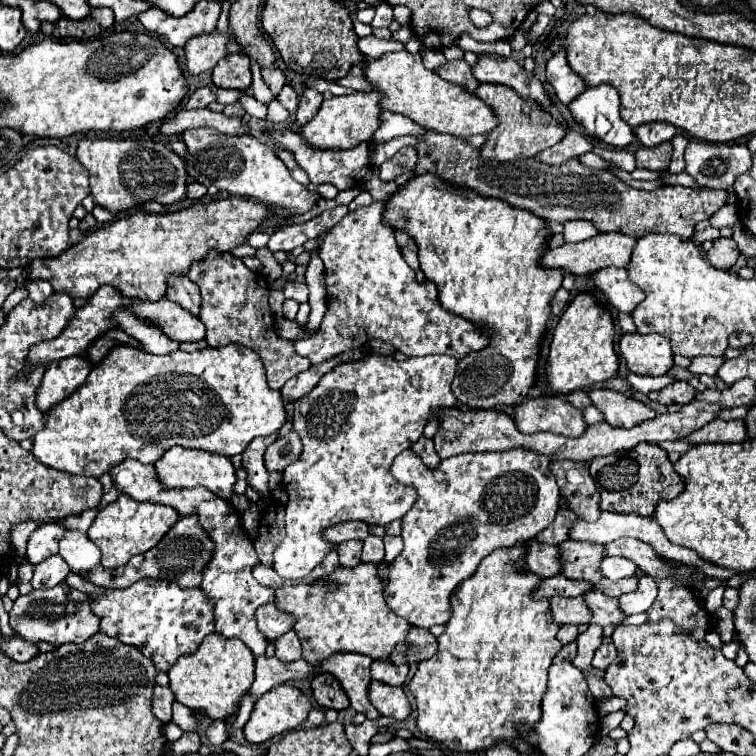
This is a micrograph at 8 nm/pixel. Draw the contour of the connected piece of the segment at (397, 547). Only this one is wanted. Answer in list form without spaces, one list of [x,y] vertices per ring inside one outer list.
[[[385,535],[384,538],[385,556],[384,561],[391,563],[403,550],[401,536]]]

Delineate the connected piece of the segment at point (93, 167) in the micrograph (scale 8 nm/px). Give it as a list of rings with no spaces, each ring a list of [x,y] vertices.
[[[151,138],[139,140],[87,140],[77,146],[77,160],[91,174],[91,194],[99,206],[119,214],[137,208],[145,202],[159,202],[171,206],[185,198],[185,168],[183,160],[163,142]]]

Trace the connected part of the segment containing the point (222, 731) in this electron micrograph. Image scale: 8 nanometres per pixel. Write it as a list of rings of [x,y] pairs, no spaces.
[[[215,720],[211,723],[205,736],[210,739],[213,745],[220,746],[228,739],[225,725],[221,720]]]

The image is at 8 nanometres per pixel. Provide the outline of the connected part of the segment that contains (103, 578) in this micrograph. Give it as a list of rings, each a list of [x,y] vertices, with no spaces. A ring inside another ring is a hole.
[[[185,516],[175,524],[175,528],[171,528],[163,536],[163,540],[155,548],[139,556],[133,556],[123,568],[113,568],[113,570],[103,568],[103,566],[91,568],[91,572],[87,572],[87,576],[83,578],[87,578],[89,582],[101,588],[129,588],[131,584],[143,578],[175,580],[181,588],[193,588],[201,584],[201,574],[207,562],[211,560],[211,554],[213,554],[213,540],[201,530],[197,516]]]

